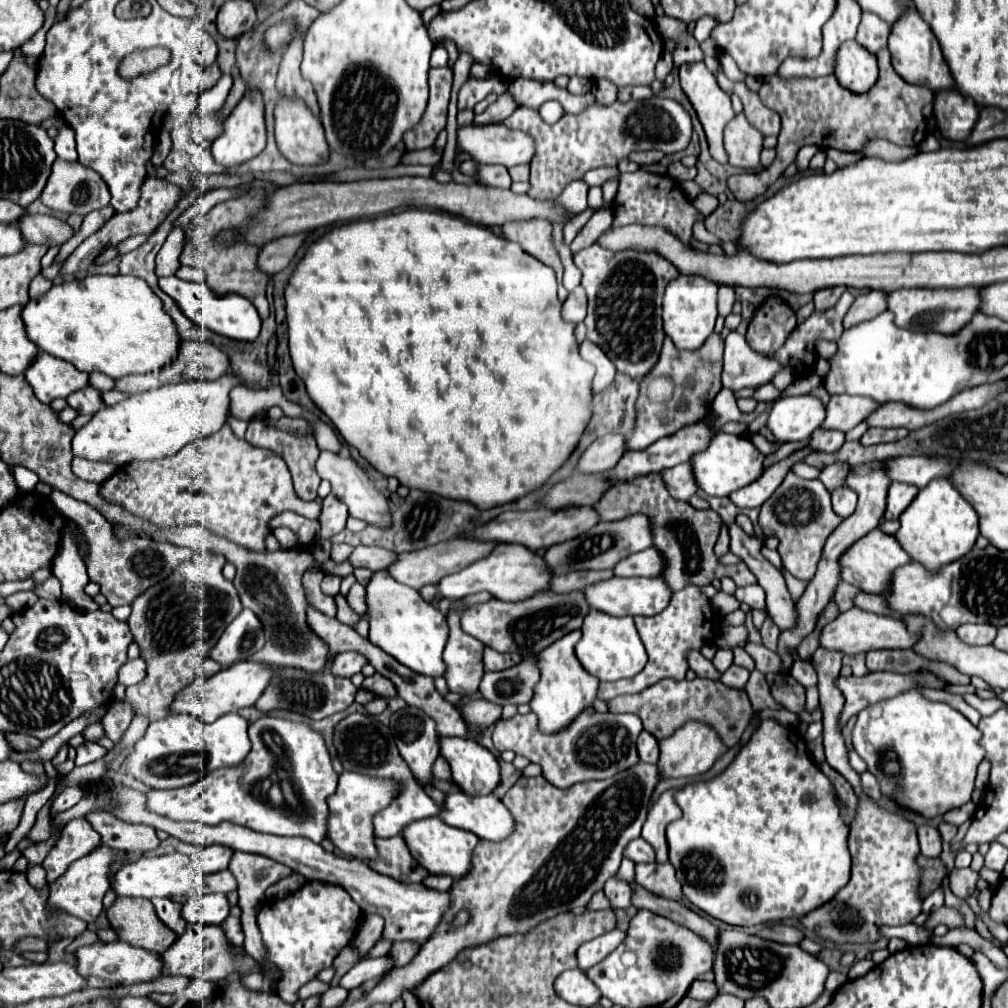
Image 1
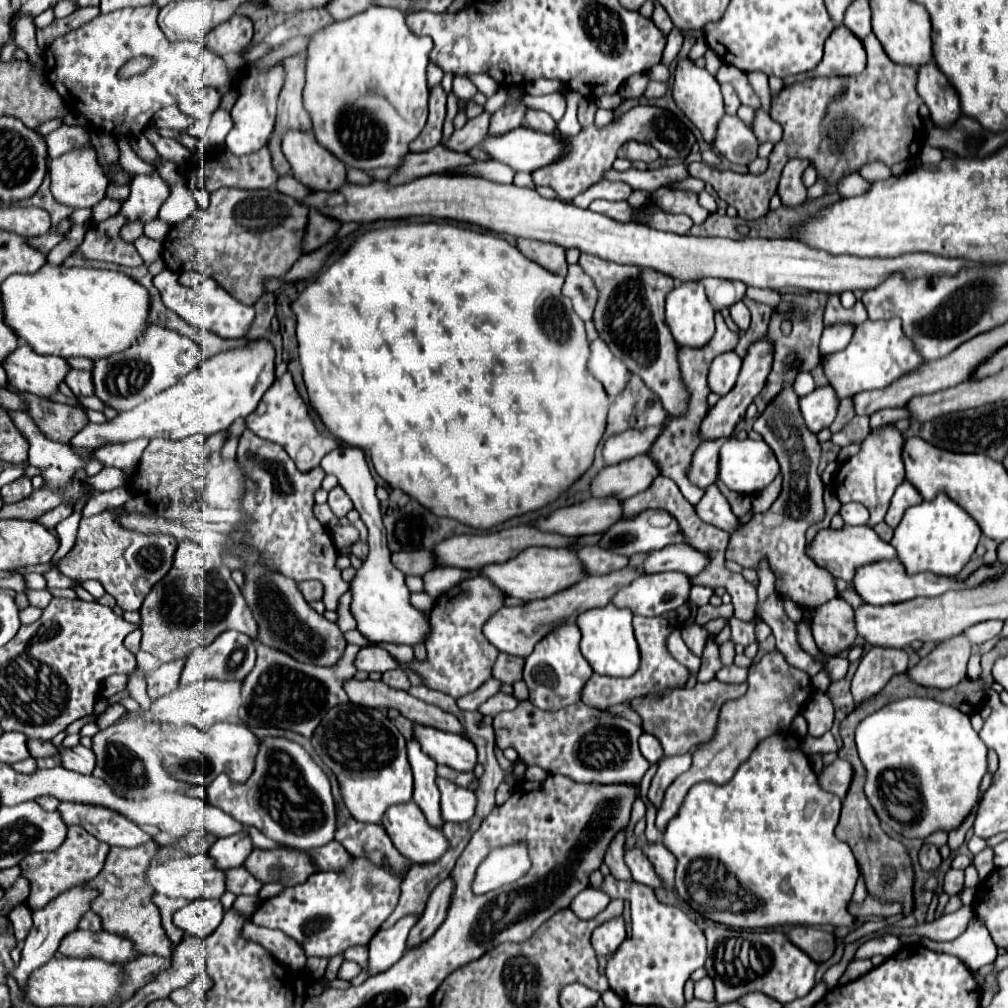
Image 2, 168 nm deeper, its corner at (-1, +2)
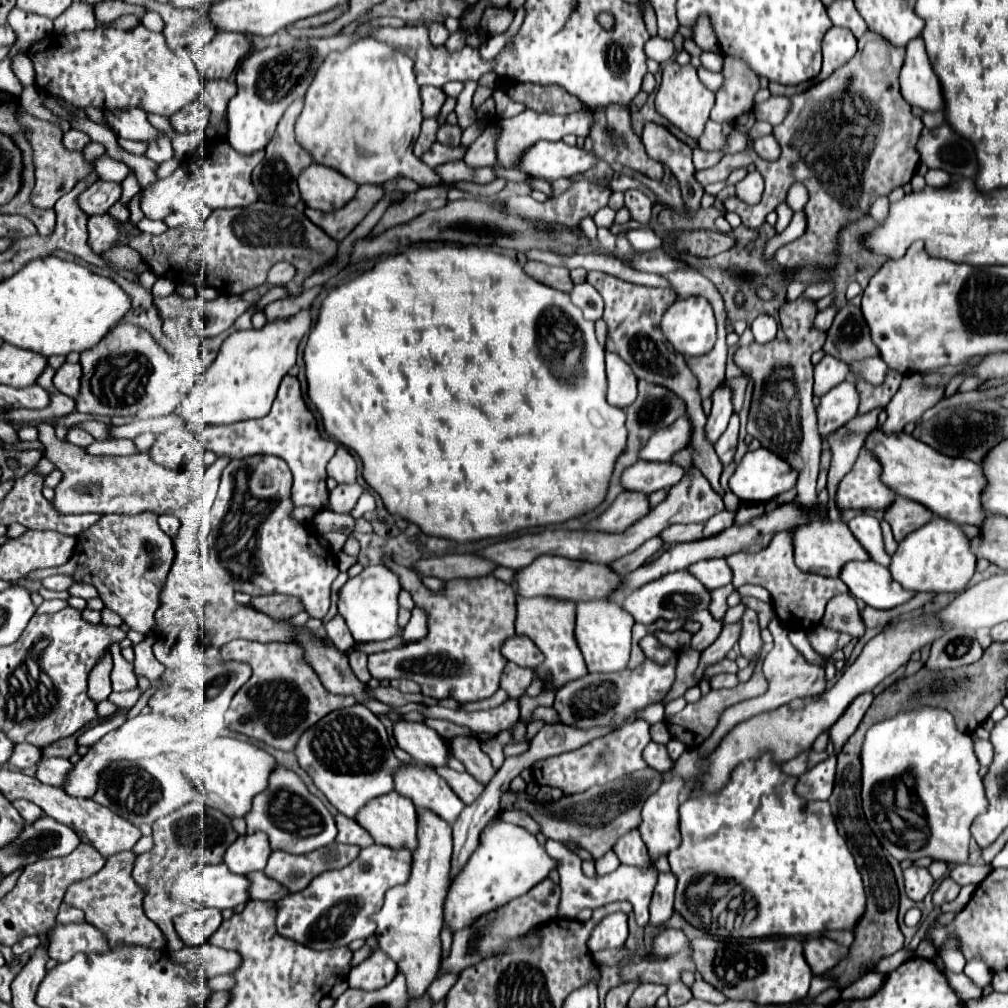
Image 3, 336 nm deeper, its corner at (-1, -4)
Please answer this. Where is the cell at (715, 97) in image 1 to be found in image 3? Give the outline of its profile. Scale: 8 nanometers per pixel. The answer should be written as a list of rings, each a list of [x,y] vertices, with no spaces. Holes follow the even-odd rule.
[[[668,63],[662,69],[662,83],[656,93],[656,111],[666,117],[674,127],[678,127],[682,133],[686,133],[692,139],[698,139],[704,131],[704,123],[710,117],[710,111],[714,107],[714,91],[710,91],[696,75],[696,67]]]

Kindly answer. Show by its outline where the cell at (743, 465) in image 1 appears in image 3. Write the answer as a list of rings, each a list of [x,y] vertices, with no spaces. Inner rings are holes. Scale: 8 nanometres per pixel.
[[[760,447],[748,451],[738,463],[736,473],[730,477],[730,489],[746,503],[766,503],[790,491],[796,479],[798,471],[788,467],[782,457]]]

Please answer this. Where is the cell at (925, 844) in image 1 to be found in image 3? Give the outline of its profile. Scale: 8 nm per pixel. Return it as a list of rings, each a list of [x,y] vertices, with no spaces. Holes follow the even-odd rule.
[[[908,867],[904,871],[904,887],[906,887],[906,895],[912,901],[922,901],[926,897],[926,893],[932,889],[932,877],[928,873],[928,869],[918,869],[918,867]]]

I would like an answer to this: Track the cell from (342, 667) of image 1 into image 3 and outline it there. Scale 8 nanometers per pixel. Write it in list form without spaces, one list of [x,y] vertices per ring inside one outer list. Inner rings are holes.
[[[386,559],[388,567],[398,575],[416,607],[428,617],[428,635],[424,639],[404,643],[400,649],[374,653],[368,657],[368,669],[374,679],[412,679],[422,687],[422,693],[434,699],[456,699],[460,703],[480,701],[496,693],[500,675],[506,667],[502,643],[514,637],[514,589],[496,577],[452,579],[440,591],[430,591],[420,583],[420,577]]]

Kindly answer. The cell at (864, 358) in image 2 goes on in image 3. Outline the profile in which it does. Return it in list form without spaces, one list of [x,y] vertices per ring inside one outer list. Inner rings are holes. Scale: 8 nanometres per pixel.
[[[870,357],[870,359],[864,359],[860,363],[854,363],[854,369],[870,383],[878,385],[884,381],[884,375],[888,371],[888,365],[884,363],[882,357]]]

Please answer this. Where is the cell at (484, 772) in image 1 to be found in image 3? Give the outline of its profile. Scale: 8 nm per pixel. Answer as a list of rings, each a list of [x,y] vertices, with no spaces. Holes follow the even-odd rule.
[[[396,721],[394,723],[394,739],[400,749],[404,749],[414,761],[422,761],[430,767],[446,765],[450,757],[450,749],[446,741],[428,725],[424,723],[410,723],[410,721]]]

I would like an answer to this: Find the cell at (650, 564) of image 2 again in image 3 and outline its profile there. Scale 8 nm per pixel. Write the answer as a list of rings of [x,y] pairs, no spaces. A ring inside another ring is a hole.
[[[710,559],[710,561],[700,561],[688,567],[692,575],[696,575],[706,587],[718,589],[728,583],[732,583],[732,571],[724,559]]]

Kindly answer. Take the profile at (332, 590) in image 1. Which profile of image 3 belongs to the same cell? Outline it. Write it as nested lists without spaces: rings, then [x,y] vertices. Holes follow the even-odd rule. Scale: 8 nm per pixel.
[[[288,595],[254,597],[254,599],[250,599],[248,605],[278,621],[288,621],[290,617],[294,617],[296,613],[302,611],[302,603],[298,603],[296,597],[288,597]]]

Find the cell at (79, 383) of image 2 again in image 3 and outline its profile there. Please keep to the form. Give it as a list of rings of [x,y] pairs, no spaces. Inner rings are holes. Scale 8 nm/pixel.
[[[64,363],[54,375],[54,387],[64,395],[74,397],[78,395],[80,389],[80,377],[82,377],[80,363]]]

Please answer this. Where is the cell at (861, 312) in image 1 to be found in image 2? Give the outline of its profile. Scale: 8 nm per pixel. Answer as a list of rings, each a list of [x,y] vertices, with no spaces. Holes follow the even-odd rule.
[[[840,323],[840,325],[824,327],[822,341],[820,341],[820,353],[828,355],[828,353],[836,353],[836,351],[844,349],[850,343],[850,339],[852,339],[854,327],[856,325],[850,325],[850,323]]]

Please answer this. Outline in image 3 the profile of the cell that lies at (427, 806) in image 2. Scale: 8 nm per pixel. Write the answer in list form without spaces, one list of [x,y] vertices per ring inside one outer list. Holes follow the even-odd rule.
[[[418,809],[418,851],[412,853],[410,865],[410,879],[402,887],[392,887],[386,893],[384,907],[374,915],[376,931],[374,937],[378,939],[378,949],[386,951],[394,963],[398,963],[398,971],[406,975],[406,985],[410,987],[410,995],[420,999],[430,983],[438,977],[440,967],[440,931],[444,925],[444,901],[450,887],[450,859],[452,859],[452,827],[434,815],[428,809]]]

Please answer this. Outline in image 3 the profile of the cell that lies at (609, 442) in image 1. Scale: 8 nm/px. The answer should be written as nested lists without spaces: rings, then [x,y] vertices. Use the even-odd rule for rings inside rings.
[[[682,415],[670,427],[664,427],[652,435],[640,451],[640,459],[670,461],[670,455],[674,455],[674,451],[684,451],[686,443],[690,443],[690,419]]]

